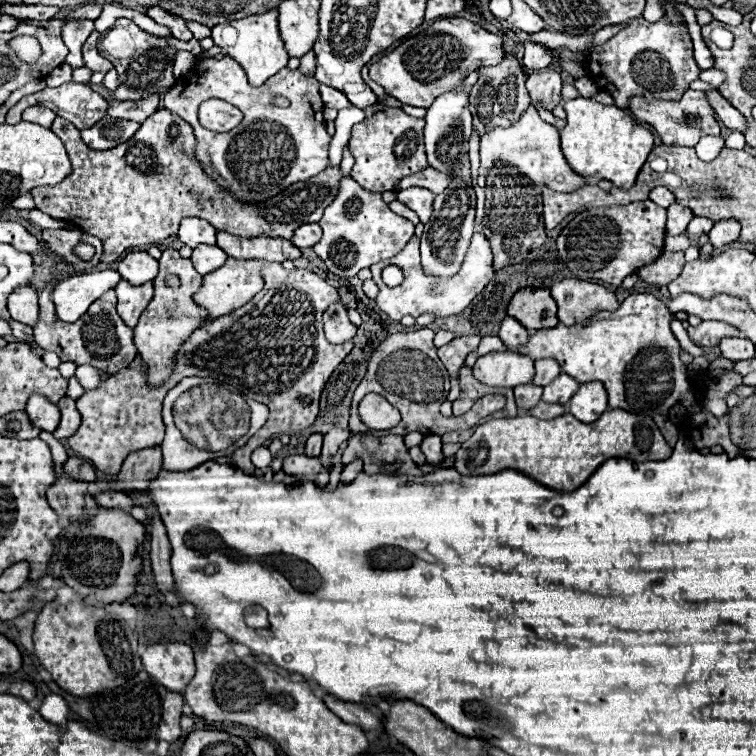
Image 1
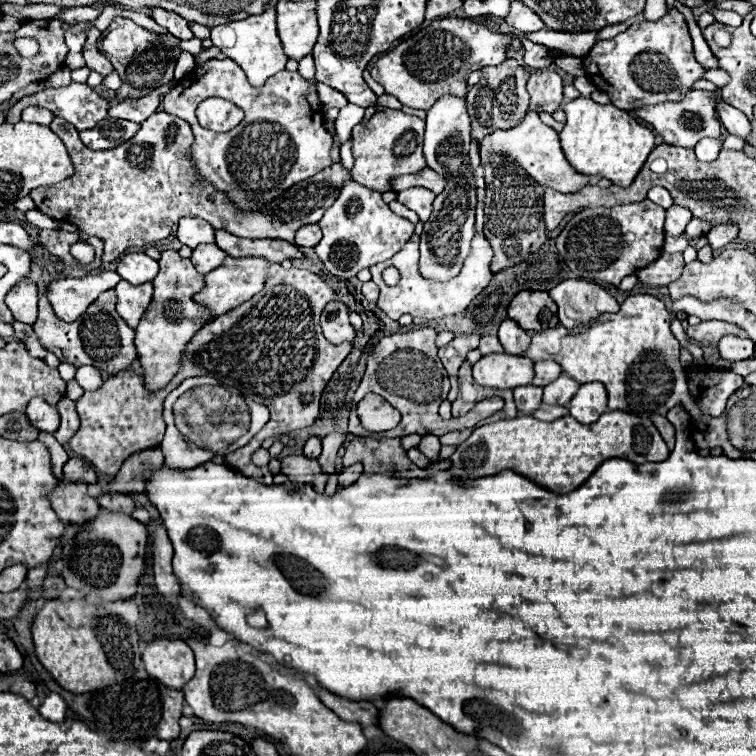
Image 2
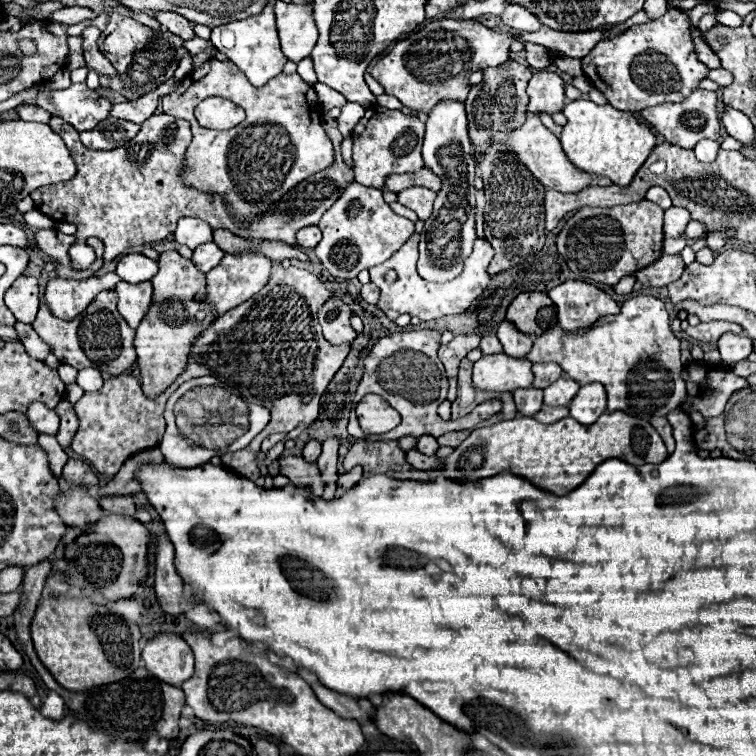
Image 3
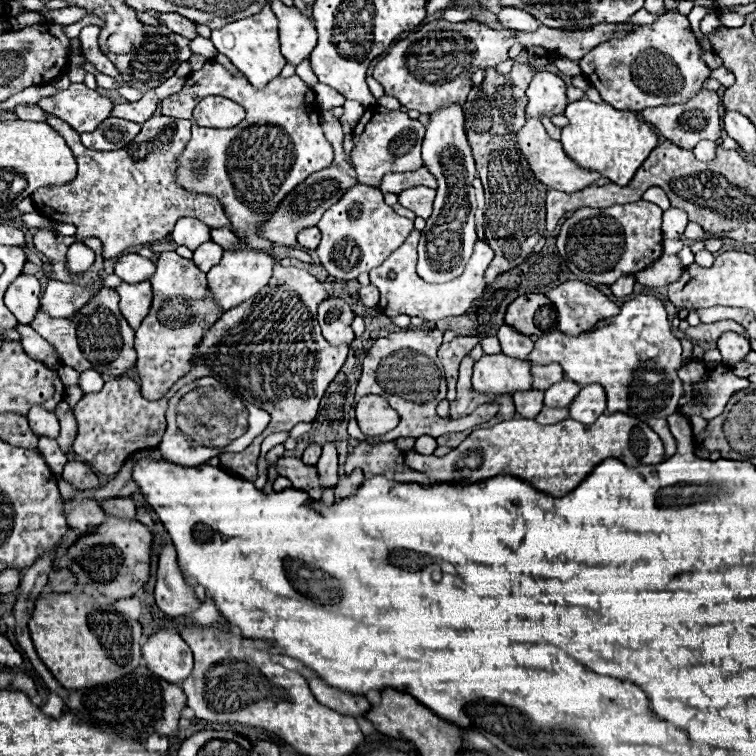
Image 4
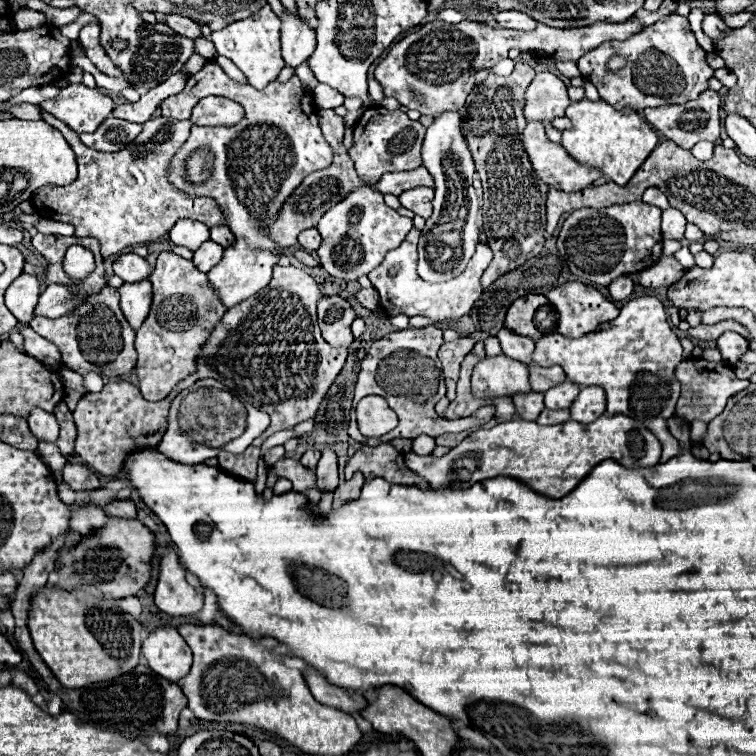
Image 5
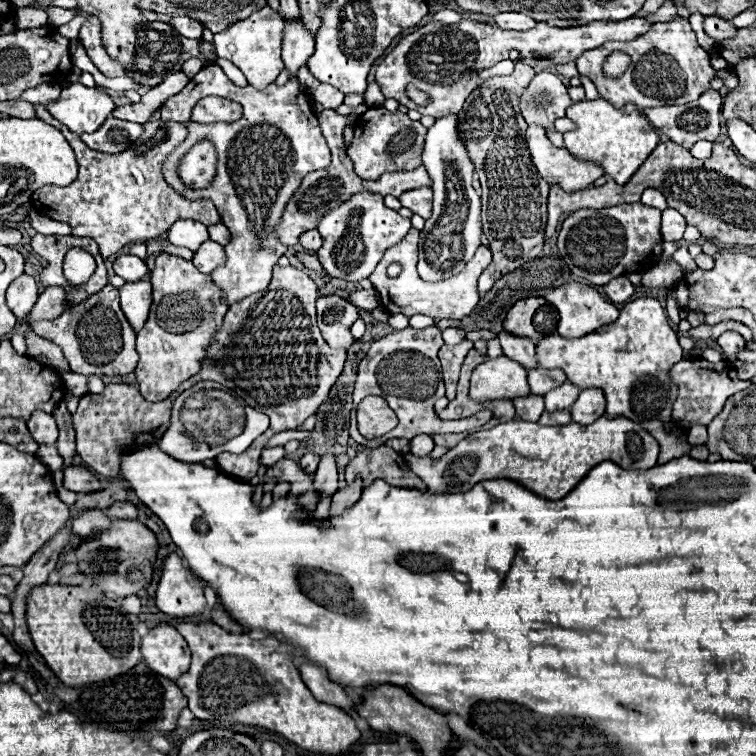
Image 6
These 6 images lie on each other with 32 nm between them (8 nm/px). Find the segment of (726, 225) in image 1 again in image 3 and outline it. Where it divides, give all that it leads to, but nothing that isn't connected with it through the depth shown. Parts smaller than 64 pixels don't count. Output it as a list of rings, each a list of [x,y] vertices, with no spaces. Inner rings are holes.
[[[730,230],[712,232],[712,234],[708,234],[708,238],[706,238],[706,246],[708,246],[712,252],[716,252],[716,250],[720,250],[720,248],[726,244],[728,238],[730,238]]]

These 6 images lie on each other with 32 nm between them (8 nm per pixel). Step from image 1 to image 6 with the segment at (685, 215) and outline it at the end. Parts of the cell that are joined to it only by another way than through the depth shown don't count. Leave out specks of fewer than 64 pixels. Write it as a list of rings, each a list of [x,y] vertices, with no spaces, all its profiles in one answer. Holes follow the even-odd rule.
[[[674,208],[662,210],[662,238],[666,242],[680,242],[686,228],[686,220]]]

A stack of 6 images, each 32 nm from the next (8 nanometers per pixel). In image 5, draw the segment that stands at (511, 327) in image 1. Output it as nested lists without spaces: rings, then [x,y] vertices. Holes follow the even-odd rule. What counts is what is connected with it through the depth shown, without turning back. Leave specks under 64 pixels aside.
[[[502,328],[498,334],[498,340],[502,344],[502,352],[506,356],[512,356],[512,360],[520,360],[522,364],[534,366],[532,352],[534,352],[534,340],[528,336],[518,336],[510,332],[508,328]]]

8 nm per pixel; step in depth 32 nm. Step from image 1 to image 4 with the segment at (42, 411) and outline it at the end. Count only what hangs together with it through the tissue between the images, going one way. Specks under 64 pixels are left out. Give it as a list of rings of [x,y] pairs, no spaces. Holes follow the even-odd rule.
[[[42,406],[30,408],[28,422],[32,424],[32,432],[36,432],[36,436],[46,436],[46,438],[58,436],[58,418],[54,416],[54,412],[44,410]]]

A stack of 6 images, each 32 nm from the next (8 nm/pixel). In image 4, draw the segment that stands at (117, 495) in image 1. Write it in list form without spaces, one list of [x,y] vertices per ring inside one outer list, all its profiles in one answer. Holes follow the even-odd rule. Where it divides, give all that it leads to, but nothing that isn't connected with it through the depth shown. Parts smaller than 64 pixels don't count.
[[[112,498],[100,504],[106,514],[120,518],[136,518],[136,506],[132,498]]]

